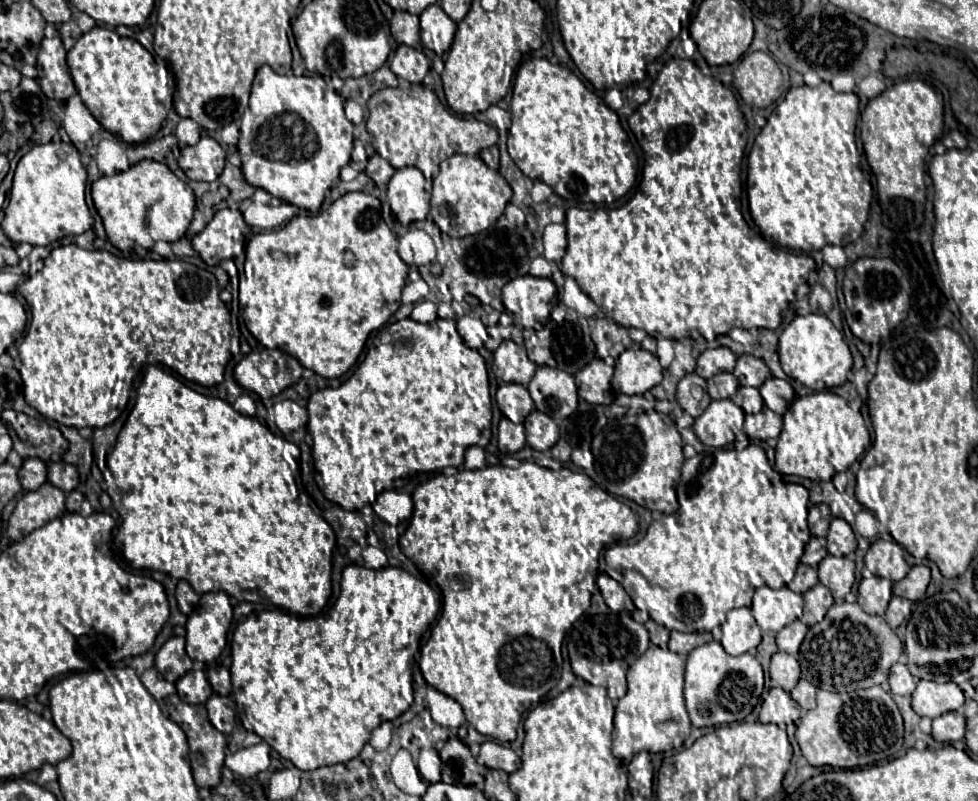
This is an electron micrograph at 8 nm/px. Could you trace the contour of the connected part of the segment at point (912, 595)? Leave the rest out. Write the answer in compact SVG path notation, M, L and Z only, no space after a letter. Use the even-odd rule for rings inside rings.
M913 566L903 580L893 584L893 594L907 600L919 600L923 598L929 580L931 580L931 574L927 566Z

